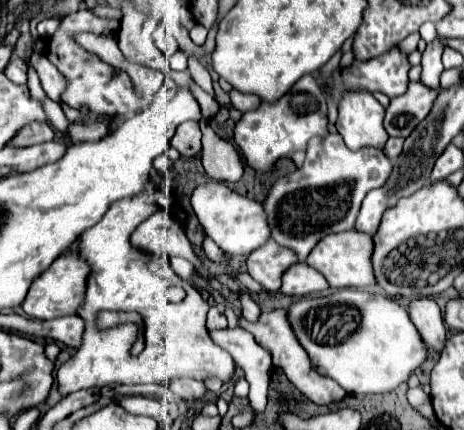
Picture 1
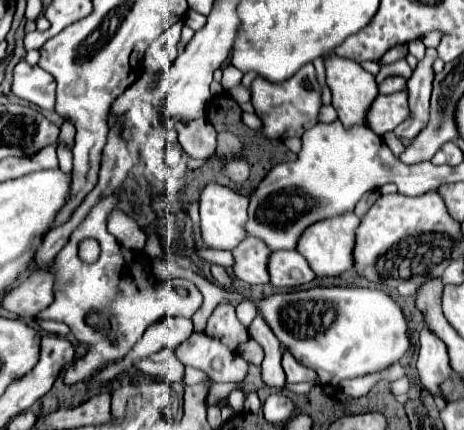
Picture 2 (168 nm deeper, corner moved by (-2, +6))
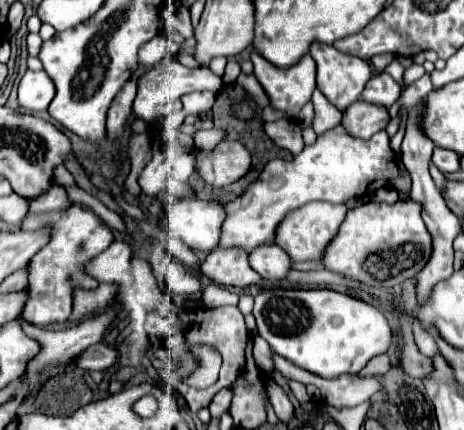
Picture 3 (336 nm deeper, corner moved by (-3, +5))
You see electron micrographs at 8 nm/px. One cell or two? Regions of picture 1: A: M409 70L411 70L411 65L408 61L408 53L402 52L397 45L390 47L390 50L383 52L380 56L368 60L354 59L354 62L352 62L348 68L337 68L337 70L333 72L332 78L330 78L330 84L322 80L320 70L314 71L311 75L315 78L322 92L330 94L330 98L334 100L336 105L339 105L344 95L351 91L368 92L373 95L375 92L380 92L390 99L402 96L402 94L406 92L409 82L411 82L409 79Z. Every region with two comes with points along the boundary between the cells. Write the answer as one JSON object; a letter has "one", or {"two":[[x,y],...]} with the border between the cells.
{"A":"one"}

